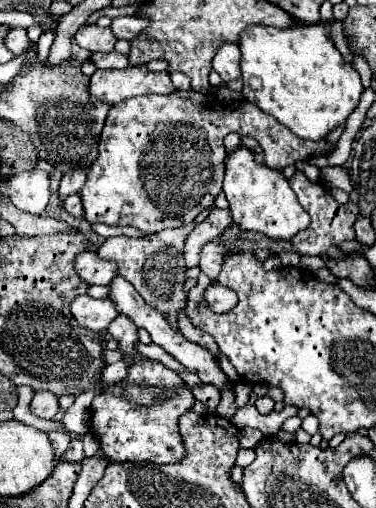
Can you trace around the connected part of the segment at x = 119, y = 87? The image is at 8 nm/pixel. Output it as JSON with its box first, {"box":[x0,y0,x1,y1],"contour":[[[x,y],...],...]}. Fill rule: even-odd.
{"box":[91,66,175,104],"contour":[[[129,66],[125,70],[97,70],[91,76],[91,96],[117,104],[143,94],[171,94],[175,90],[169,72],[151,72],[147,66]]]}

